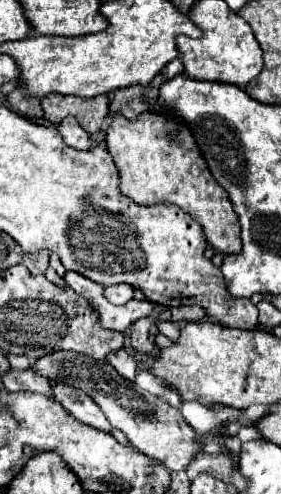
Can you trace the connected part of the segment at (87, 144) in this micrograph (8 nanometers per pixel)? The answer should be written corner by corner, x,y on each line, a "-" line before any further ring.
68,115
60,125
58,125
58,131
62,133
64,137
64,143
74,147
74,149
90,149
92,147
92,141
90,141
90,135
76,123
76,119
72,115

